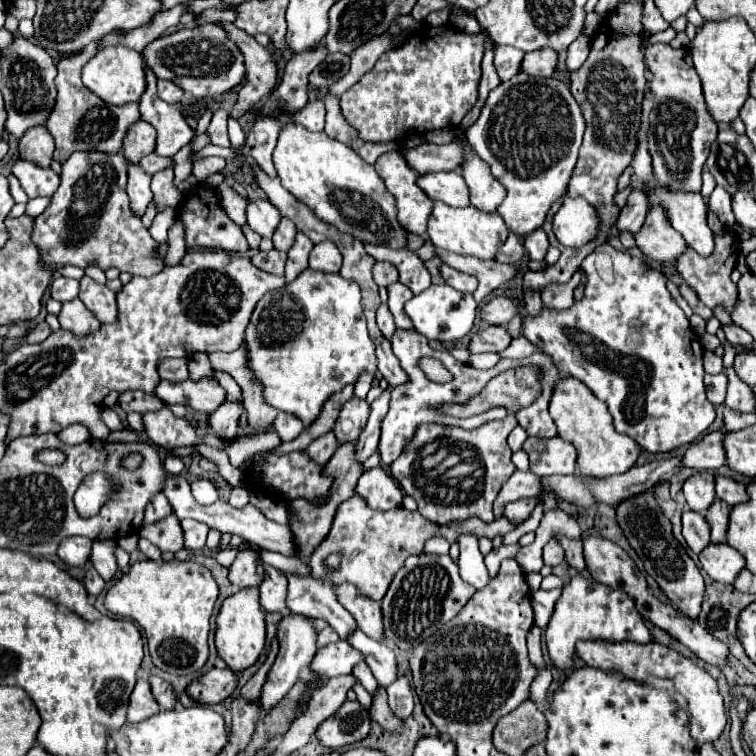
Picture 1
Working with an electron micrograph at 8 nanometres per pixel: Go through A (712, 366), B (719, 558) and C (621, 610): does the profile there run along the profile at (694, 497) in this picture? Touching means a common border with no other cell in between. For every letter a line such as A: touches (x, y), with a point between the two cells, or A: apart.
A: apart
B: apart
C: apart

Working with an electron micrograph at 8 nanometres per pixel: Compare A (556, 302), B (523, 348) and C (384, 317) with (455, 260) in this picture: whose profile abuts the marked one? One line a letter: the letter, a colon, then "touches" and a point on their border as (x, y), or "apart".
A: apart
B: apart
C: apart

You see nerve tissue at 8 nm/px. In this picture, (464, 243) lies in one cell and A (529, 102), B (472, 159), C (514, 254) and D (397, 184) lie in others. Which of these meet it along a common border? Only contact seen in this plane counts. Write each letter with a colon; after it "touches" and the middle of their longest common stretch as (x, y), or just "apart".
A: touches (503, 220)
B: touches (481, 210)
C: touches (500, 245)
D: touches (428, 219)

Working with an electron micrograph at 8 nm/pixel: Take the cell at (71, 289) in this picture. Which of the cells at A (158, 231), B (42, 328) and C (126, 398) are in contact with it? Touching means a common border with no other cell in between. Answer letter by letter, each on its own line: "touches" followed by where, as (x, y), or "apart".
A: apart
B: apart
C: apart

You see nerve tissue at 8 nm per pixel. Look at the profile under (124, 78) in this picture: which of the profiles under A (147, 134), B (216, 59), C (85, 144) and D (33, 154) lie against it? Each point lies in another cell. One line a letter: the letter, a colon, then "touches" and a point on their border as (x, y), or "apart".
A: apart
B: touches (143, 59)
C: touches (94, 92)
D: apart

